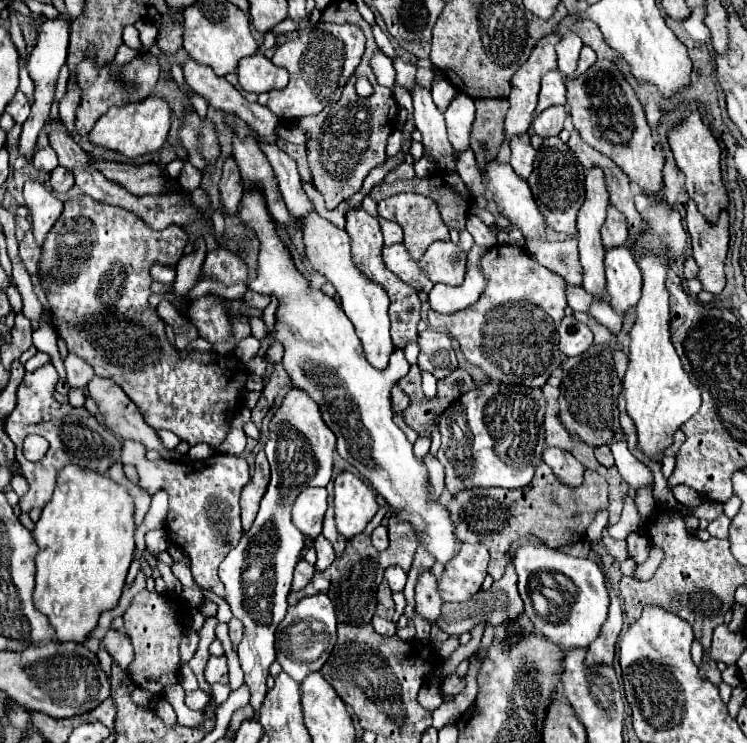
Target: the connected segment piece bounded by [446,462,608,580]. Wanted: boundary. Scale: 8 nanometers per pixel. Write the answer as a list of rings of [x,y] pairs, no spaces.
[[[540,462],[532,482],[524,488],[524,494],[506,494],[504,488],[460,490],[446,506],[452,514],[452,522],[456,522],[456,538],[488,548],[488,574],[498,580],[510,562],[508,546],[524,534],[534,534],[552,548],[584,540],[586,528],[596,512],[608,508],[608,482],[600,474],[586,470],[584,484],[568,488],[556,480],[550,466]]]

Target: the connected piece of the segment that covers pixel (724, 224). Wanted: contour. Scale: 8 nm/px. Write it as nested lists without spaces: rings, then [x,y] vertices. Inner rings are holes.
[[[694,202],[686,206],[686,222],[692,238],[692,254],[698,264],[698,280],[710,294],[720,294],[726,286],[724,262],[728,254],[728,214],[720,214],[716,224],[704,222]]]

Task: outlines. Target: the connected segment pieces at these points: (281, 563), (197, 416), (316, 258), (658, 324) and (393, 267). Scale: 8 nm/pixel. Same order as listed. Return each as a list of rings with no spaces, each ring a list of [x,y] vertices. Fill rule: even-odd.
[[[292,388],[270,422],[270,440],[264,450],[270,462],[272,480],[252,528],[220,564],[220,580],[226,588],[224,600],[232,614],[244,624],[244,638],[236,652],[244,670],[244,684],[250,688],[250,706],[254,708],[252,720],[258,718],[258,710],[266,696],[268,668],[276,658],[274,632],[286,616],[286,596],[290,592],[292,572],[304,548],[304,534],[296,530],[290,520],[292,500],[296,500],[302,488],[326,486],[330,482],[336,436],[324,424],[318,404],[304,390]],[[254,560],[266,560],[266,566],[254,570]]]
[[[78,196],[64,204],[62,216],[44,240],[38,262],[38,278],[52,310],[52,326],[72,354],[84,358],[94,368],[96,376],[114,380],[140,408],[144,420],[152,428],[172,430],[190,446],[206,442],[216,450],[224,442],[230,422],[240,410],[240,392],[246,388],[248,368],[244,370],[244,364],[234,354],[222,356],[216,352],[192,350],[188,356],[180,356],[166,338],[164,320],[154,308],[150,308],[150,268],[154,264],[178,264],[184,256],[184,246],[186,232],[180,226],[168,226],[156,232],[124,208],[104,206],[90,196]],[[100,296],[118,298],[112,306],[108,306]]]
[[[316,212],[308,214],[300,222],[304,222],[306,258],[310,260],[314,270],[324,274],[326,280],[330,280],[334,284],[336,292],[340,294],[342,310],[346,312],[346,316],[350,318],[350,322],[356,328],[356,334],[362,340],[366,360],[374,368],[384,370],[388,366],[388,358],[390,358],[390,354],[394,350],[394,344],[392,344],[392,338],[390,338],[390,320],[388,320],[388,304],[390,304],[390,300],[388,300],[386,292],[378,284],[364,278],[358,272],[358,268],[354,266],[352,256],[350,256],[350,236],[348,236],[346,230],[340,230],[332,222],[320,218]]]
[[[636,192],[636,210],[650,224],[650,230],[638,238],[638,244],[646,248],[644,258],[638,260],[644,286],[642,298],[636,308],[636,324],[630,332],[630,364],[622,380],[626,396],[626,412],[632,418],[638,432],[638,450],[652,462],[662,464],[664,450],[674,442],[674,432],[700,408],[700,390],[690,382],[680,358],[670,342],[670,294],[666,290],[666,270],[684,254],[688,246],[686,230],[682,228],[680,214],[664,200]]]
[[[394,244],[394,246],[384,246],[382,248],[382,260],[386,264],[386,268],[396,274],[400,280],[404,280],[408,286],[412,286],[414,290],[424,290],[428,292],[434,284],[418,270],[416,260],[412,260],[412,256],[408,254],[408,250],[402,244]]]

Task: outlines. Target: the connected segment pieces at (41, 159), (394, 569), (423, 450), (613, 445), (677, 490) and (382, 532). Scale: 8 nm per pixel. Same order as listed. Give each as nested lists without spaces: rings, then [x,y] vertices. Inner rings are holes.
[[[46,146],[46,148],[42,148],[42,150],[36,150],[36,154],[34,154],[34,158],[32,158],[32,164],[34,164],[34,168],[38,168],[38,170],[52,172],[52,170],[58,166],[56,152],[54,152],[50,146]]]
[[[388,566],[388,568],[384,570],[384,580],[388,582],[388,586],[390,586],[392,592],[404,590],[404,584],[406,584],[406,572],[404,572],[400,566]]]
[[[418,437],[414,443],[414,454],[418,460],[423,461],[431,446],[431,439]]]
[[[614,438],[608,446],[610,446],[612,456],[616,460],[616,468],[622,476],[622,480],[628,484],[628,488],[634,488],[634,490],[640,490],[640,488],[652,490],[654,488],[654,476],[652,476],[650,468],[632,456],[626,440]]]
[[[680,484],[672,489],[672,492],[678,502],[688,507],[699,505],[699,494],[690,487]]]
[[[378,526],[374,532],[372,532],[372,544],[376,550],[386,550],[388,548],[388,530],[386,526]]]

